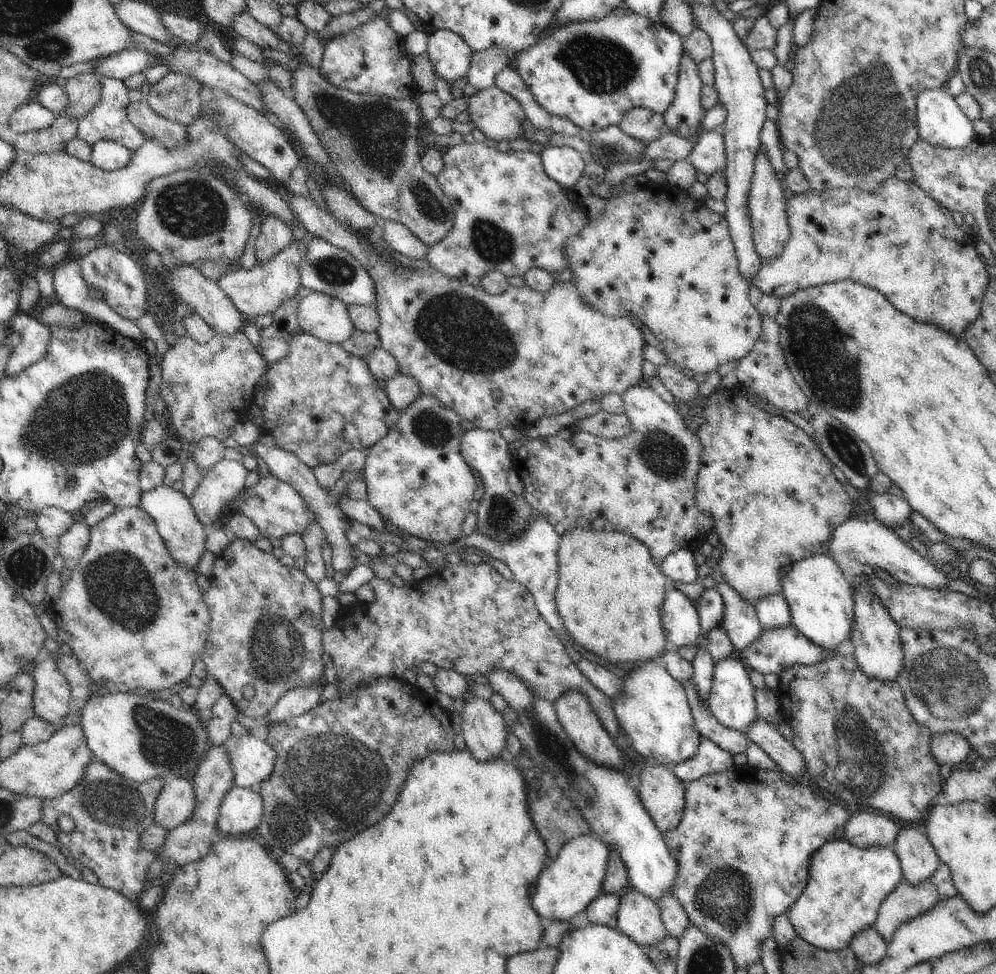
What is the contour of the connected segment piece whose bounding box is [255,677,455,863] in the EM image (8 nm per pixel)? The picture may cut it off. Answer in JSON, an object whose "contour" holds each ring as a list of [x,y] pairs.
{"contour":[[[398,677],[372,679],[367,685],[356,689],[355,693],[350,693],[347,697],[336,695],[335,698],[318,703],[314,708],[294,718],[270,725],[268,727],[268,737],[265,741],[276,749],[277,759],[272,774],[257,787],[263,798],[264,810],[262,822],[255,832],[255,837],[270,850],[283,850],[297,856],[304,863],[310,863],[310,860],[314,860],[318,851],[324,846],[334,846],[336,848],[336,846],[340,846],[340,840],[352,838],[356,832],[362,832],[362,830],[370,828],[372,824],[376,824],[380,818],[384,818],[388,814],[390,806],[396,802],[411,766],[415,765],[416,761],[421,761],[424,757],[427,757],[428,753],[454,749],[454,735],[450,713],[440,707],[436,698],[429,693],[425,693],[416,684],[412,685],[404,678]]]}

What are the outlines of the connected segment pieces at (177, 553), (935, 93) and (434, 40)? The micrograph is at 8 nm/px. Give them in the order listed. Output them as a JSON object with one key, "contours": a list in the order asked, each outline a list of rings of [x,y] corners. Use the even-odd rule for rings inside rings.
{"contours":[[[[168,480],[154,490],[143,492],[139,506],[156,521],[160,536],[175,563],[187,569],[193,569],[196,574],[199,574],[197,566],[202,554],[207,550],[206,537],[208,531],[196,518],[189,498],[182,492],[172,489],[170,480]]],[[[946,88],[922,91],[916,99],[916,104],[919,138],[924,139],[928,144],[945,149],[957,149],[964,148],[976,138],[977,134],[974,131],[972,121],[958,106],[956,99],[948,94]]],[[[428,29],[427,37],[428,42],[425,53],[429,57],[430,62],[434,65],[438,78],[448,81],[449,86],[452,87],[454,80],[467,76],[474,51],[464,38],[461,37],[461,34],[450,29]]]]}

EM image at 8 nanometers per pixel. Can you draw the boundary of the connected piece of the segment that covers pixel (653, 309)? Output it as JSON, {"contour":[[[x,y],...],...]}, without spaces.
{"contour":[[[648,181],[636,185],[631,191],[624,191],[615,197],[610,197],[605,202],[604,210],[597,220],[588,220],[588,224],[578,234],[573,234],[567,238],[567,241],[564,241],[563,251],[572,269],[570,282],[576,286],[582,302],[586,306],[591,306],[595,311],[599,311],[603,316],[630,319],[630,314],[634,314],[646,326],[650,339],[663,350],[675,366],[688,368],[694,373],[709,373],[726,362],[738,363],[739,360],[748,356],[760,338],[763,316],[750,302],[748,292],[751,284],[739,273],[737,254],[725,215],[714,213],[705,202],[691,198],[685,189],[673,187],[667,181],[662,184]]]}

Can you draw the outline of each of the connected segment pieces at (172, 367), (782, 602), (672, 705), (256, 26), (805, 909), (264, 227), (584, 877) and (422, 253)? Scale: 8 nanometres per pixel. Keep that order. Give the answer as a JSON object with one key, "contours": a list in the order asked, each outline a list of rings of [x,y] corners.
{"contours":[[[[244,331],[232,334],[215,333],[210,342],[200,344],[188,335],[178,337],[161,362],[162,384],[159,386],[159,396],[164,400],[164,406],[170,417],[168,422],[178,432],[179,440],[199,443],[203,438],[217,438],[222,442],[232,436],[235,424],[241,425],[250,418],[249,409],[255,404],[256,386],[265,376],[268,366],[267,360],[256,350]]],[[[782,593],[759,598],[754,608],[764,629],[792,625],[789,604]]],[[[657,660],[636,663],[638,666],[623,678],[621,694],[612,698],[613,709],[621,728],[630,736],[634,748],[654,758],[658,765],[672,767],[695,755],[699,736],[684,683],[672,678]]],[[[240,11],[232,20],[231,28],[240,37],[252,41],[259,48],[270,47],[272,52],[280,44],[280,38],[270,27],[259,23],[253,16],[246,11]]],[[[842,838],[827,842],[816,850],[811,856],[808,876],[804,892],[786,913],[798,937],[815,947],[837,951],[850,946],[856,933],[875,924],[882,901],[898,886],[903,879],[903,872],[900,859],[889,846],[861,849]]],[[[266,217],[262,221],[259,235],[256,237],[255,259],[258,263],[267,263],[280,251],[289,247],[294,240],[289,226],[276,217]]],[[[593,833],[580,835],[560,849],[557,856],[540,873],[536,894],[532,896],[532,906],[544,918],[544,923],[572,920],[576,914],[588,908],[602,892],[610,853],[610,848]]],[[[386,220],[382,236],[396,252],[400,252],[408,258],[414,258],[414,260],[426,258],[429,250],[428,246],[419,238],[416,238],[405,224]]]]}

